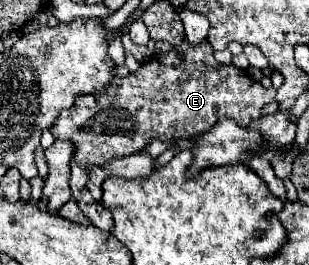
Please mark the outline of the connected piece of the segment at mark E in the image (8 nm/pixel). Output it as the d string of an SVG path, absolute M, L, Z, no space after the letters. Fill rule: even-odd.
M186 39L182 44L187 44L187 50L178 50L180 49L178 46L173 46L167 54L156 55L155 62L143 62L137 72L133 72L125 78L115 78L107 88L97 90L93 94L77 96L73 108L63 110L61 116L57 118L57 126L53 126L53 130L51 130L57 138L75 142L77 152L71 162L71 190L73 190L73 196L83 196L83 198L75 198L77 206L91 220L91 224L95 224L101 230L111 232L113 224L111 224L109 212L103 208L101 201L93 200L89 190L85 188L91 166L99 166L113 158L123 158L133 152L139 152L155 138L159 138L161 142L173 142L177 138L191 138L193 134L201 134L201 132L209 130L219 118L231 118L239 126L249 126L253 120L261 118L263 106L275 99L275 88L263 88L261 84L259 84L259 88L253 88L255 82L247 72L239 70L232 63L221 66L214 58L214 49L207 39L195 46L192 46Z

